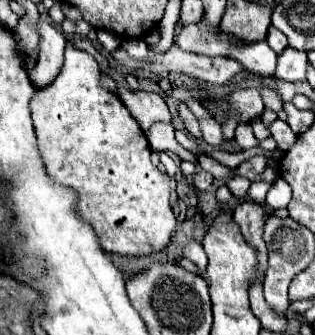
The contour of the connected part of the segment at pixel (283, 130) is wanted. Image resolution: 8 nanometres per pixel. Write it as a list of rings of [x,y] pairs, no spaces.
[[[276,119],[270,126],[269,131],[277,142],[278,149],[286,152],[296,141],[297,135],[289,125],[280,119]]]

